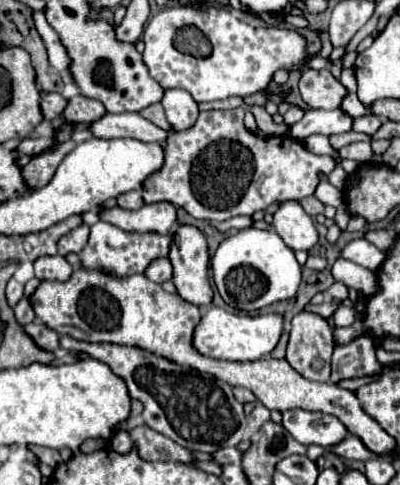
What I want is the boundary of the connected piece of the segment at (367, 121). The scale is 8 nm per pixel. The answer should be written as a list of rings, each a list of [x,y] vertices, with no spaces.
[[[361,116],[361,118],[355,118],[353,120],[353,130],[355,132],[365,132],[365,134],[375,134],[379,128],[381,128],[383,120],[379,116]]]

